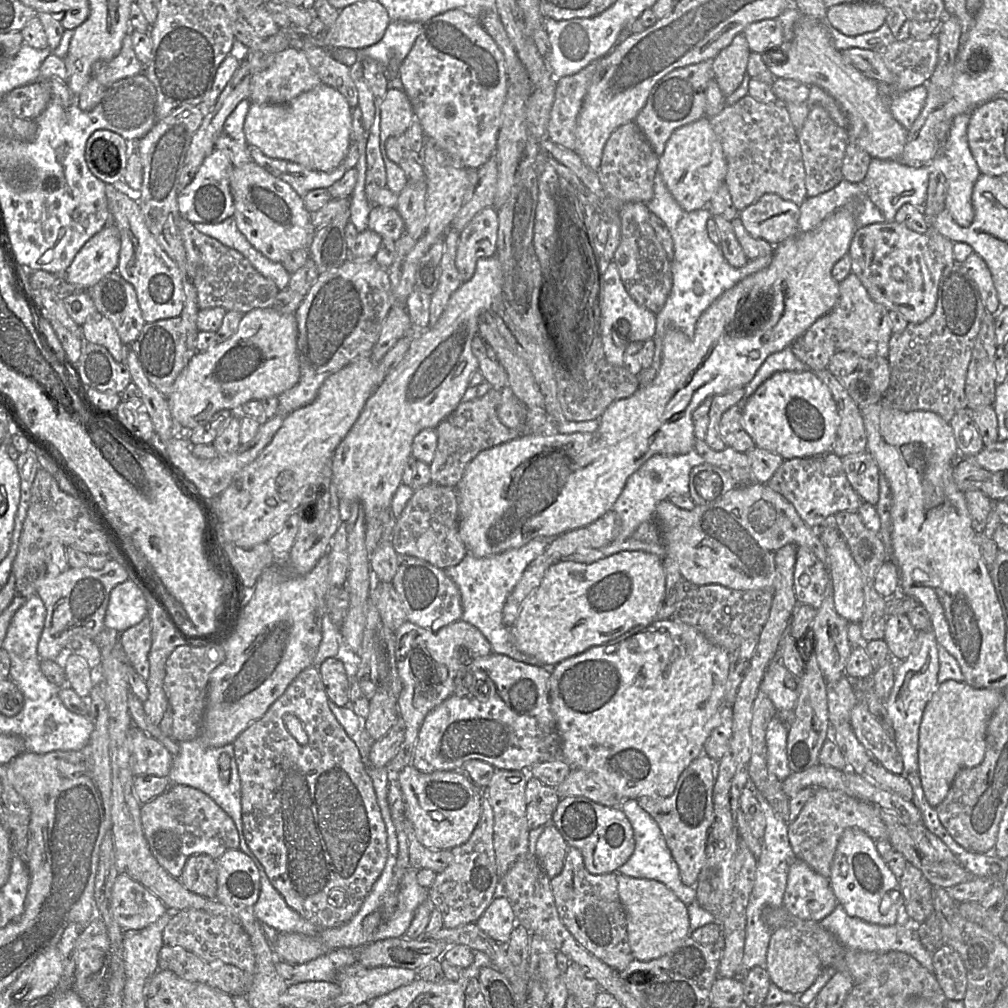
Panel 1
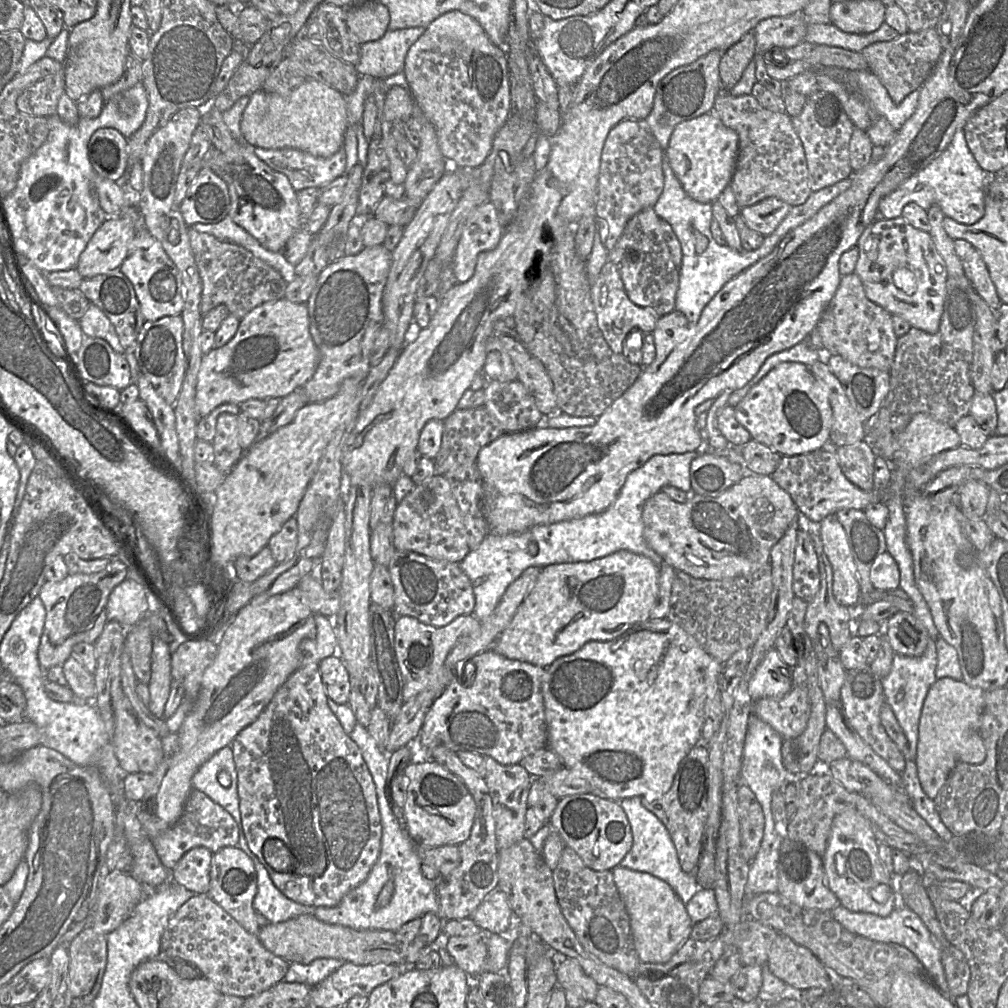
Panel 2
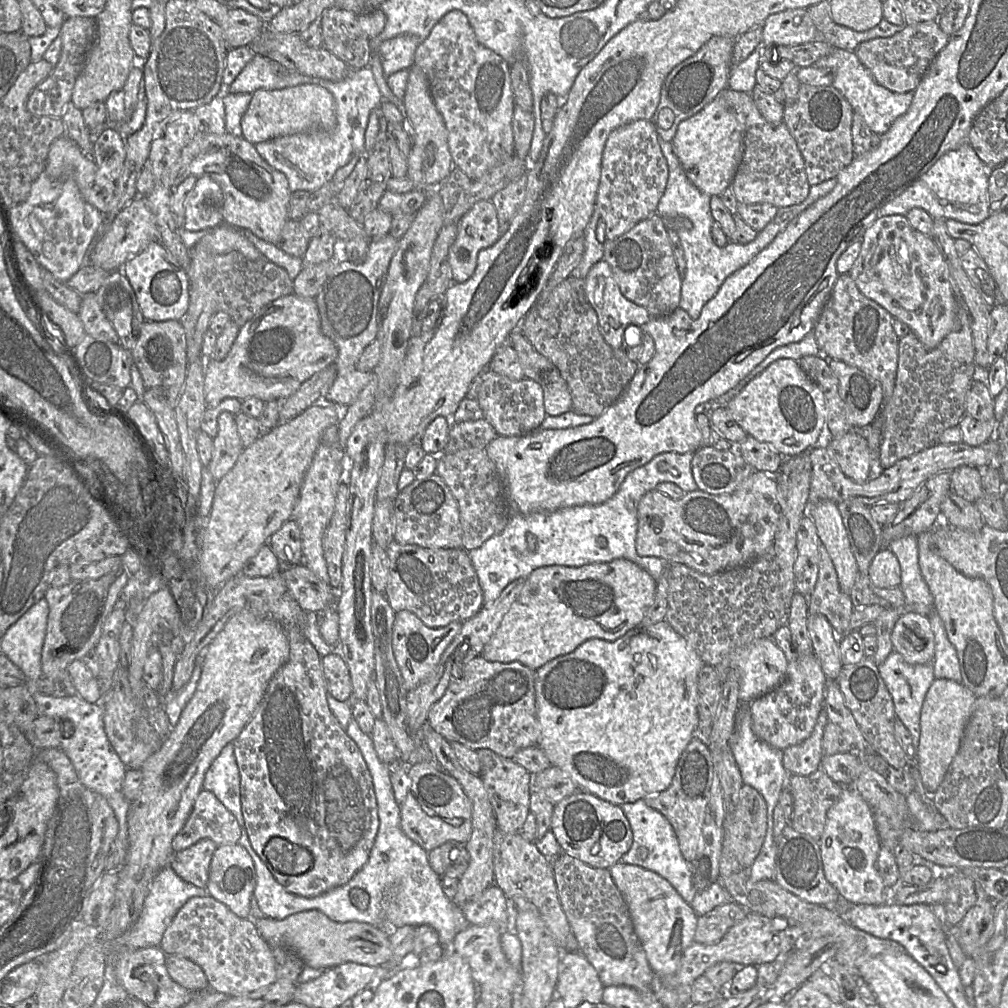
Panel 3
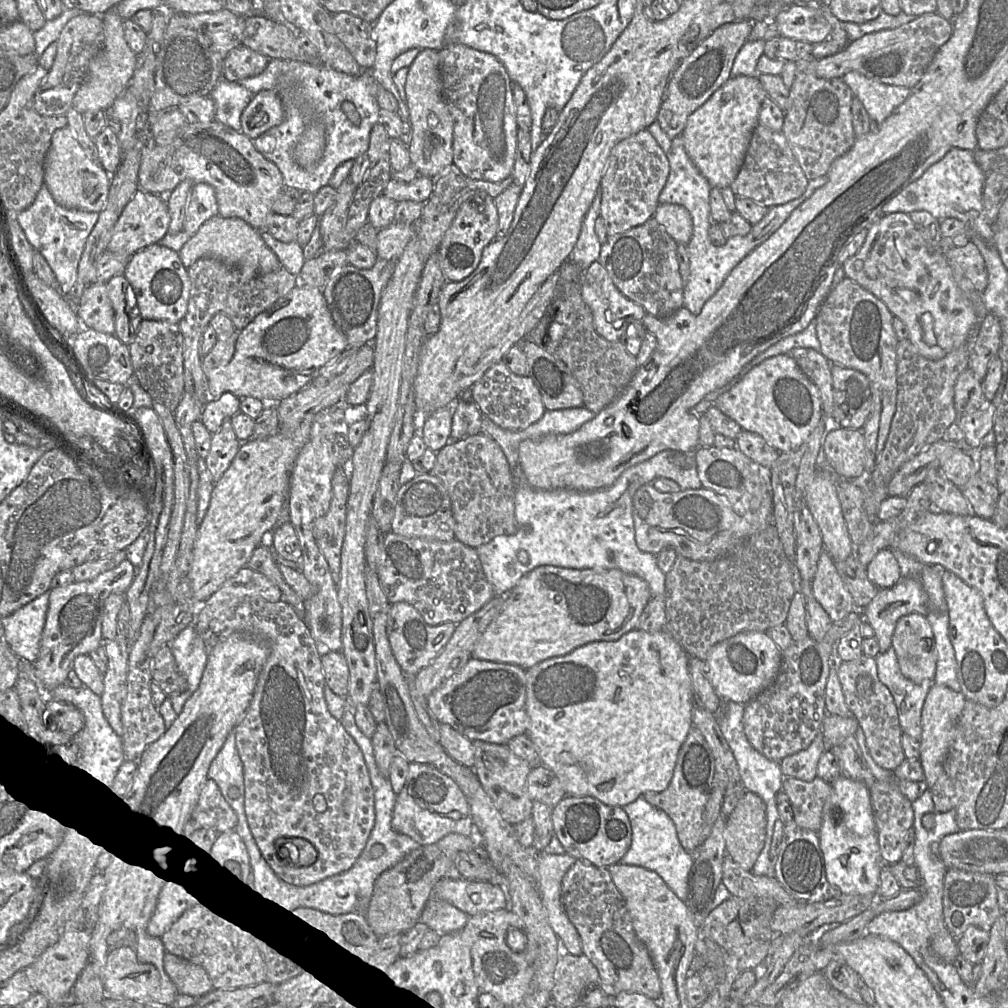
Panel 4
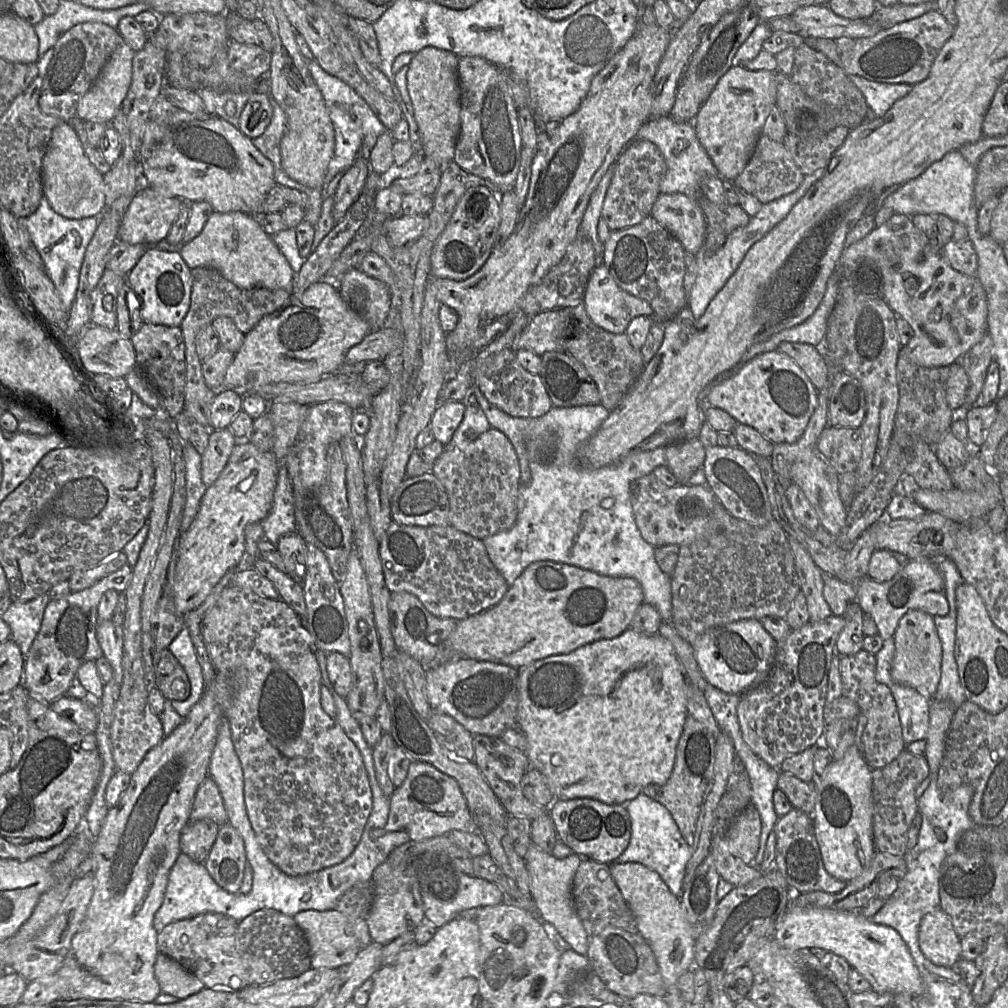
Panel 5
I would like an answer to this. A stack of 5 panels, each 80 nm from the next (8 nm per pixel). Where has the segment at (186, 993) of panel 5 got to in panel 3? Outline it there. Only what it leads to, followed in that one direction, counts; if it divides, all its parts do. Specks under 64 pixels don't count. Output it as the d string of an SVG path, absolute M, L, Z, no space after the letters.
M166 955L166 969L177 984L191 992L201 992L208 987L202 968L195 962L176 955Z

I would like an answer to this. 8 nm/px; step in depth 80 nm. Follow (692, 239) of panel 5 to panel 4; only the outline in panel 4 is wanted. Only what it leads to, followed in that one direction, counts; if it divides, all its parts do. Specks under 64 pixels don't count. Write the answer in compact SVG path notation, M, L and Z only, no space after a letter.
M659 203L654 217L677 243L686 245L690 241L693 221L690 212L684 206Z

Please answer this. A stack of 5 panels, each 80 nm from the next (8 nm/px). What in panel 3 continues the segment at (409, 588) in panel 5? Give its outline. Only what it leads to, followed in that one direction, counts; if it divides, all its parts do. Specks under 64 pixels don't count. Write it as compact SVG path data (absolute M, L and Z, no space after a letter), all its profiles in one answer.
M392 541L386 549L389 558L389 581L385 595L395 612L409 610L426 626L440 628L454 621L466 621L482 608L483 592L468 552L462 549L428 549Z

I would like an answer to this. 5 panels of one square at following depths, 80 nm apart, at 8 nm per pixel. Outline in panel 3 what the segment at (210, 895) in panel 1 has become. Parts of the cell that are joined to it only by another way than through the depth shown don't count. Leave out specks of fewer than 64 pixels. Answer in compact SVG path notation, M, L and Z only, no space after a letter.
M202 839L194 845L173 854L170 866L184 881L206 888L209 867L217 845L210 839Z

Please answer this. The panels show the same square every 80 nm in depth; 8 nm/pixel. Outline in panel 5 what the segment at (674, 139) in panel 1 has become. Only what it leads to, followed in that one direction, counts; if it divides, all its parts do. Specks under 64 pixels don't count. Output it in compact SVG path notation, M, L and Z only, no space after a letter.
M733 65L720 78L693 120L700 144L724 180L735 180L754 152L765 121L776 105L775 76L772 71L751 71L744 66Z

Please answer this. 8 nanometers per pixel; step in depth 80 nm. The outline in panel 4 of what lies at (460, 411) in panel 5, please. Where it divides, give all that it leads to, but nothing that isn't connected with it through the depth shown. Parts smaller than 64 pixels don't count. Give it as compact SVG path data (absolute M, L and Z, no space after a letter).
M457 401L435 411L425 420L416 420L416 433L423 436L427 448L439 452L451 441L452 419L456 407Z

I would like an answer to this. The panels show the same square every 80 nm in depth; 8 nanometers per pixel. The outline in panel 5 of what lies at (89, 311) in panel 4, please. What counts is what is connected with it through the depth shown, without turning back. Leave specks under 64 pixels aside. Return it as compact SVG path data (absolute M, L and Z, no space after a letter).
M105 269L102 277L92 292L92 325L107 329L116 329L117 295L120 287L126 281L126 275L119 275Z

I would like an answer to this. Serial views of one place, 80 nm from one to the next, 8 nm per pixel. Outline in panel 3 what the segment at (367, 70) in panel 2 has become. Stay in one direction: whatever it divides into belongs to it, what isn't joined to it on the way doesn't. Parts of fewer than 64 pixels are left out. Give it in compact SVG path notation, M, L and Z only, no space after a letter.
M410 34L399 35L382 42L377 52L381 57L385 75L390 76L414 65L414 54L420 42L418 37Z

